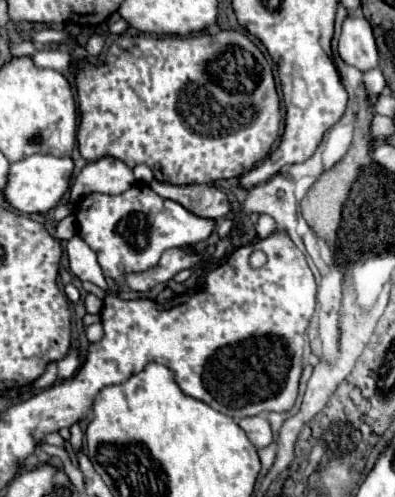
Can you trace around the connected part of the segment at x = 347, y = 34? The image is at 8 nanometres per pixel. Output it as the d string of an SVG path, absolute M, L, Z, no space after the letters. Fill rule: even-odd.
M347 16L339 38L339 56L345 64L359 70L371 70L379 64L379 54L371 24L363 16Z

